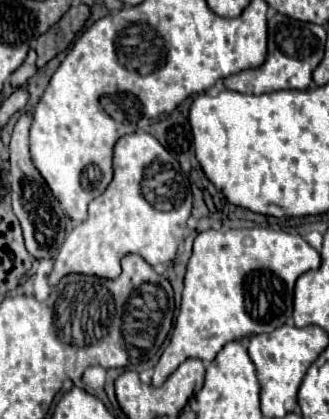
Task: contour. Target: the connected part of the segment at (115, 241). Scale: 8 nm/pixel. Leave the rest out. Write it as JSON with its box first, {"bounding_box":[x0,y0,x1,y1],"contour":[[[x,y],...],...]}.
{"bounding_box":[49,133,191,287],"contour":[[[131,133],[123,135],[113,153],[113,181],[105,189],[103,195],[93,199],[89,203],[89,217],[79,223],[69,237],[63,241],[57,257],[55,267],[49,275],[49,285],[55,287],[61,277],[69,273],[83,273],[83,275],[95,275],[105,279],[115,279],[121,273],[121,259],[129,253],[135,253],[143,257],[149,265],[159,263],[171,263],[175,259],[175,251],[185,235],[187,215],[191,215],[191,189],[189,179],[181,171],[179,161],[149,133]]]}

